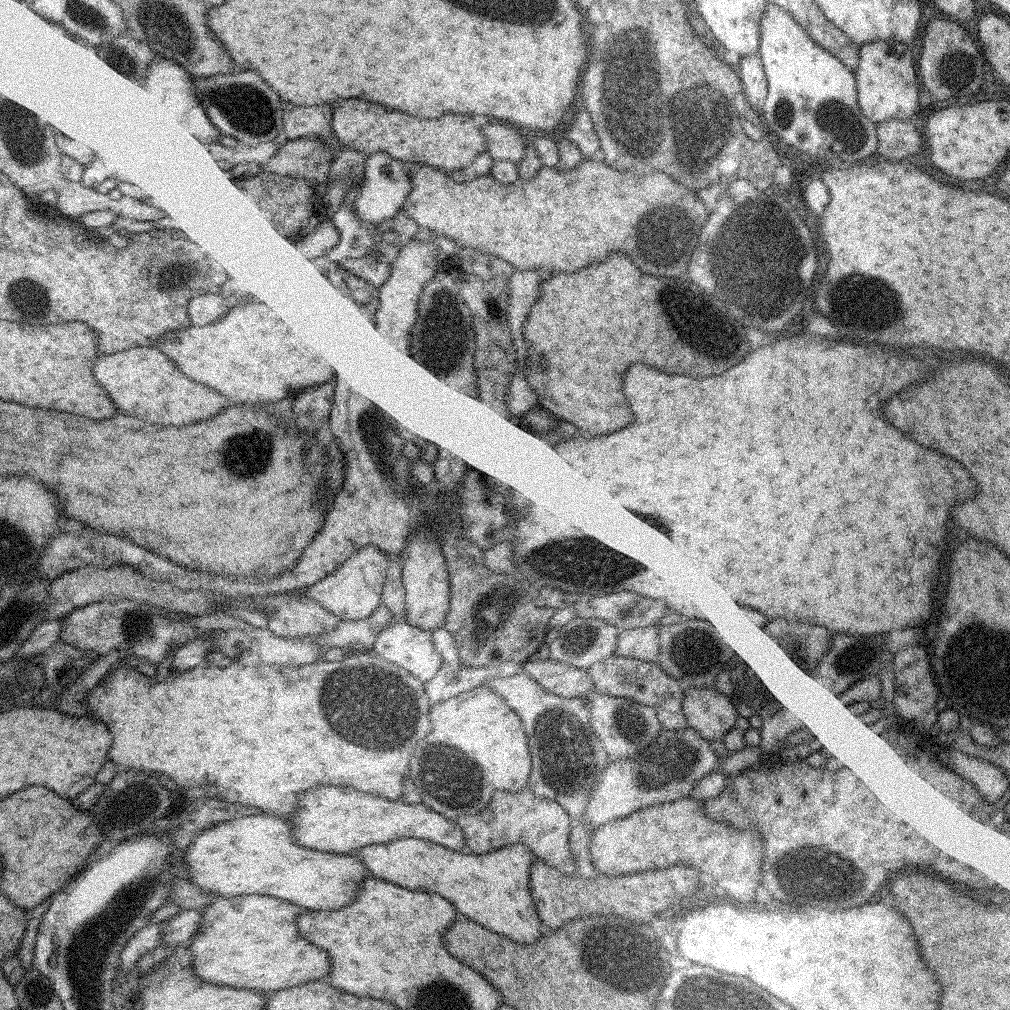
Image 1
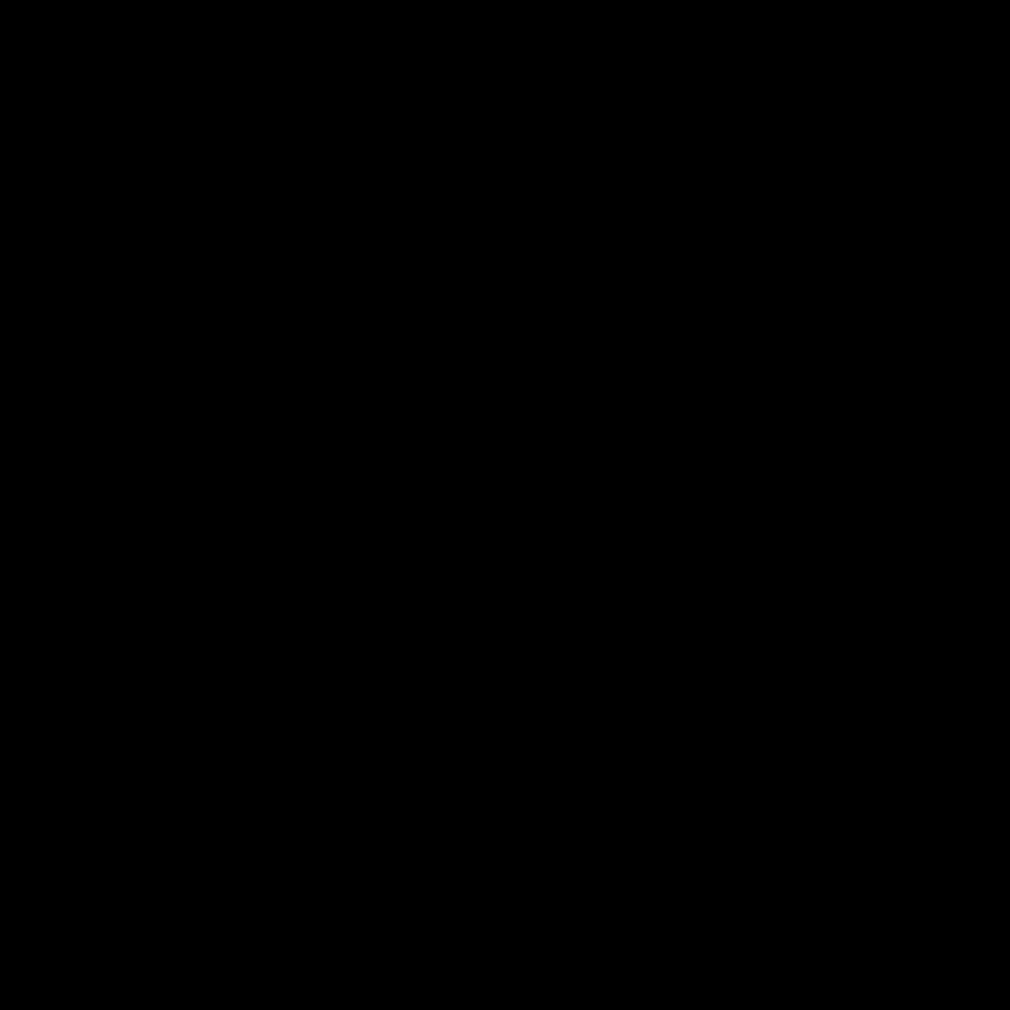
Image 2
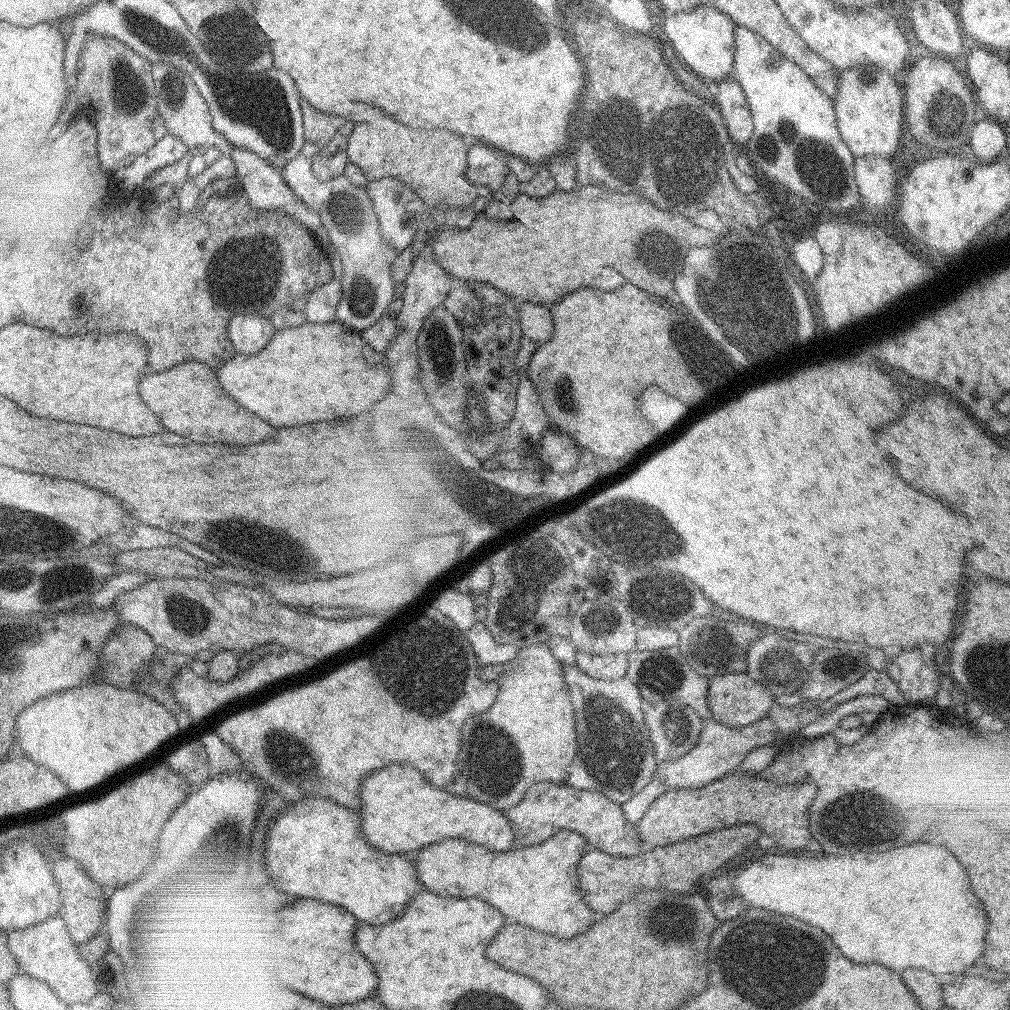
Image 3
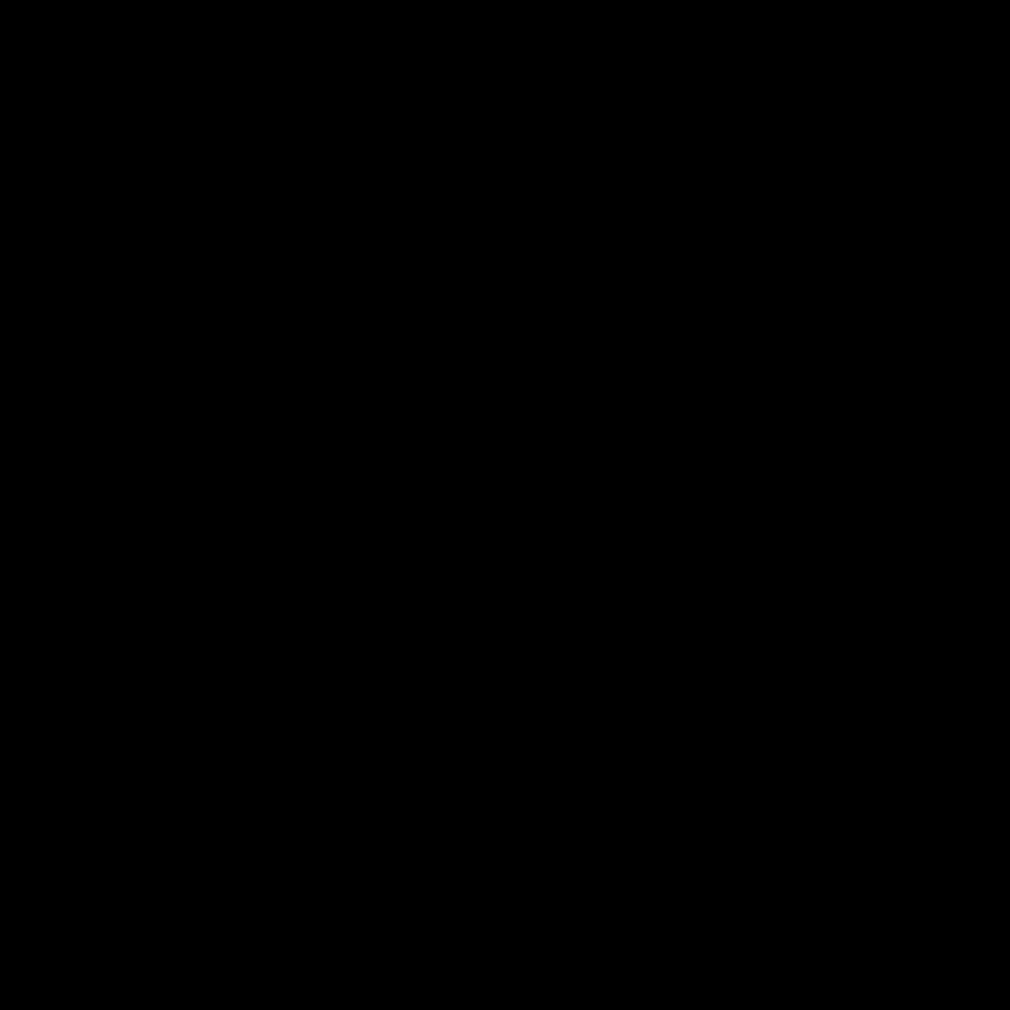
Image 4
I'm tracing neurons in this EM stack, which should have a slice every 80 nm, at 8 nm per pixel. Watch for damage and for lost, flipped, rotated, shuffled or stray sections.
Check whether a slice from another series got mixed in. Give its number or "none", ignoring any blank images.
none

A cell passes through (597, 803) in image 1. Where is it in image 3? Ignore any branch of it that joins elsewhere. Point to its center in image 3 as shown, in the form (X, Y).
(721, 751)

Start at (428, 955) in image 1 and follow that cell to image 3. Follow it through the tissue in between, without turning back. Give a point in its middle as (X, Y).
(434, 962)

